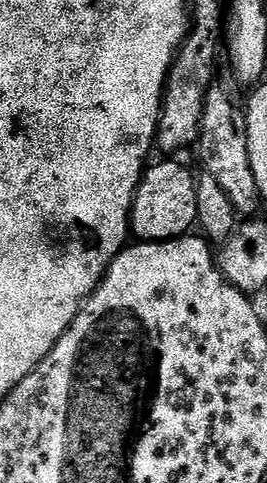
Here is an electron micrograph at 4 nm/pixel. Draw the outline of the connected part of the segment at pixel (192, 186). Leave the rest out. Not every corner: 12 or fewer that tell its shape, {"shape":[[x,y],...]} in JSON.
{"shape":[[180,159],[149,164],[132,200],[137,242],[197,224],[197,174]]}

